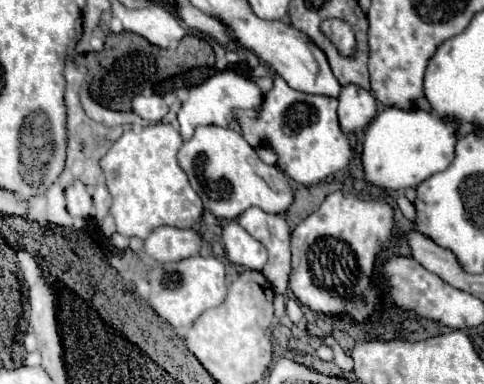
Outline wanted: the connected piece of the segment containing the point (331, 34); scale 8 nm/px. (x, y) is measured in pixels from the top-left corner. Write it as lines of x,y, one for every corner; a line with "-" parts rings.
326,19
326,21
322,21
320,29
338,49
338,53
342,53
344,57
352,57
356,53
356,37
354,37
354,31
350,29
350,25
346,25
346,21

